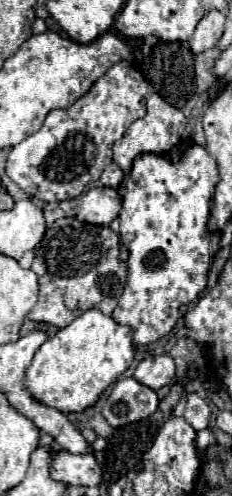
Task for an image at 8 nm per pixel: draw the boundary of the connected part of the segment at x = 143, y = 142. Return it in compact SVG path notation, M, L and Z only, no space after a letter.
M153 93L147 99L147 115L139 121L135 121L125 135L113 145L113 161L127 173L131 171L131 163L141 153L167 153L171 147L175 147L185 133L187 117L173 105L169 105L159 93Z

